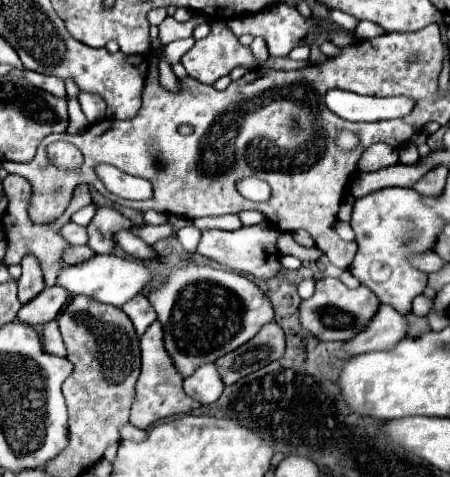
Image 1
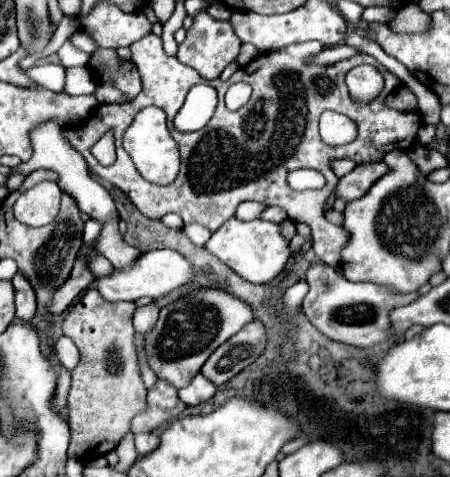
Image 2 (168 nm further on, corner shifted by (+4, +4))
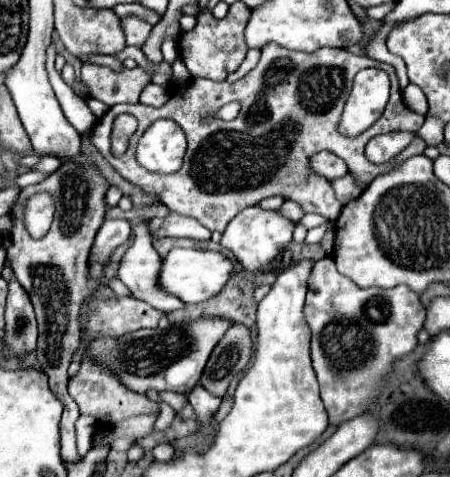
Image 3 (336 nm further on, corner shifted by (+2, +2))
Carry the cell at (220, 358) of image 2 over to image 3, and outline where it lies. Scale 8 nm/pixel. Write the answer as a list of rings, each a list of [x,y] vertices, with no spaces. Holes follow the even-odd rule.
[[[232,324],[218,342],[218,346],[214,346],[212,356],[200,378],[200,384],[214,396],[222,398],[230,380],[246,368],[250,354],[252,338],[248,328],[242,324]]]

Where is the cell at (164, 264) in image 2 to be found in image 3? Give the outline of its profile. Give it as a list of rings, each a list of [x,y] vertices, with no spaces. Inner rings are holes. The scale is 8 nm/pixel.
[[[174,248],[164,258],[164,266],[162,266],[162,274],[160,274],[160,286],[162,286],[162,290],[178,296],[186,304],[196,304],[196,302],[204,302],[204,300],[216,296],[224,288],[224,284],[228,282],[232,270],[234,270],[234,262],[220,252]]]

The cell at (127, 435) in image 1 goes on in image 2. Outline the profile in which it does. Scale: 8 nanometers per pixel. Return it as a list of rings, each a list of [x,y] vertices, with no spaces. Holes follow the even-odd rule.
[[[134,434],[136,450],[138,454],[148,454],[158,446],[158,436],[156,434]]]

